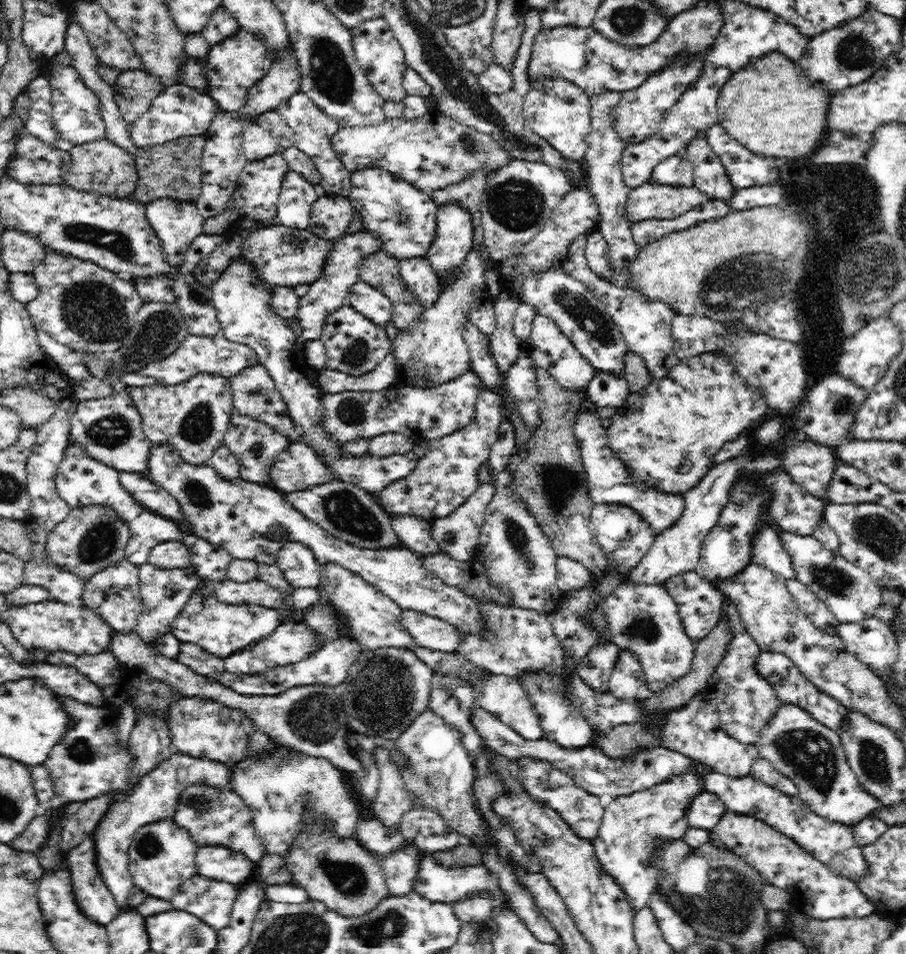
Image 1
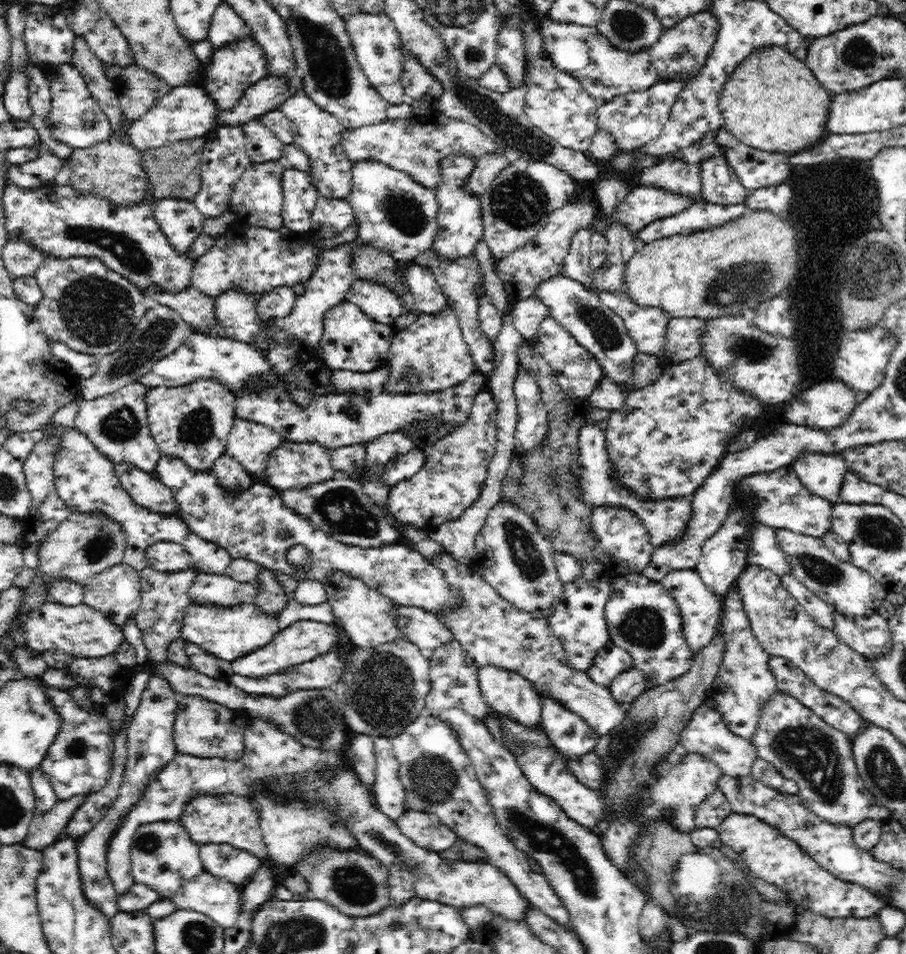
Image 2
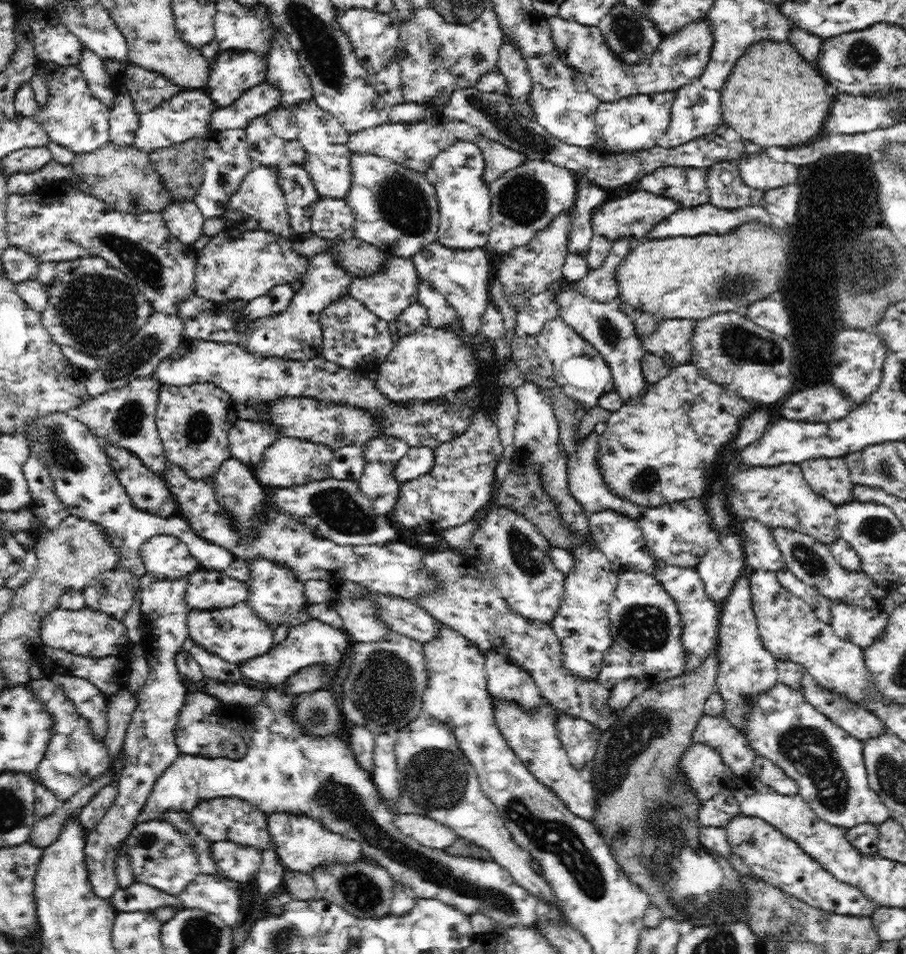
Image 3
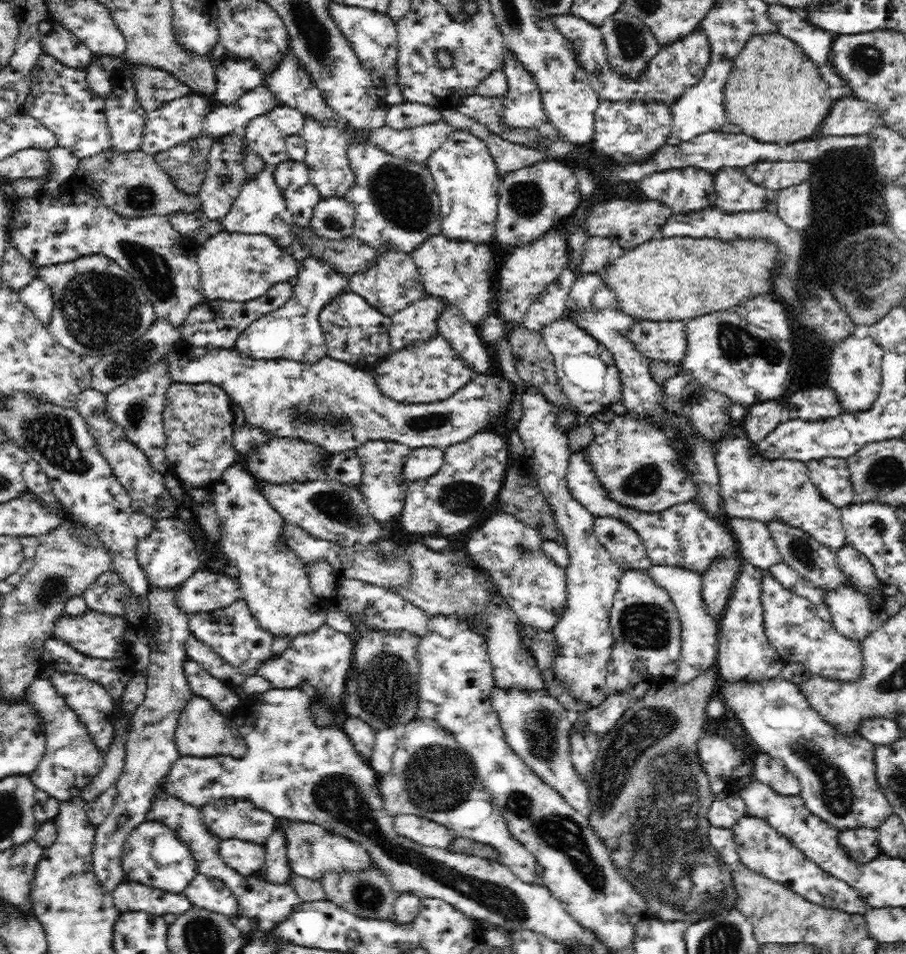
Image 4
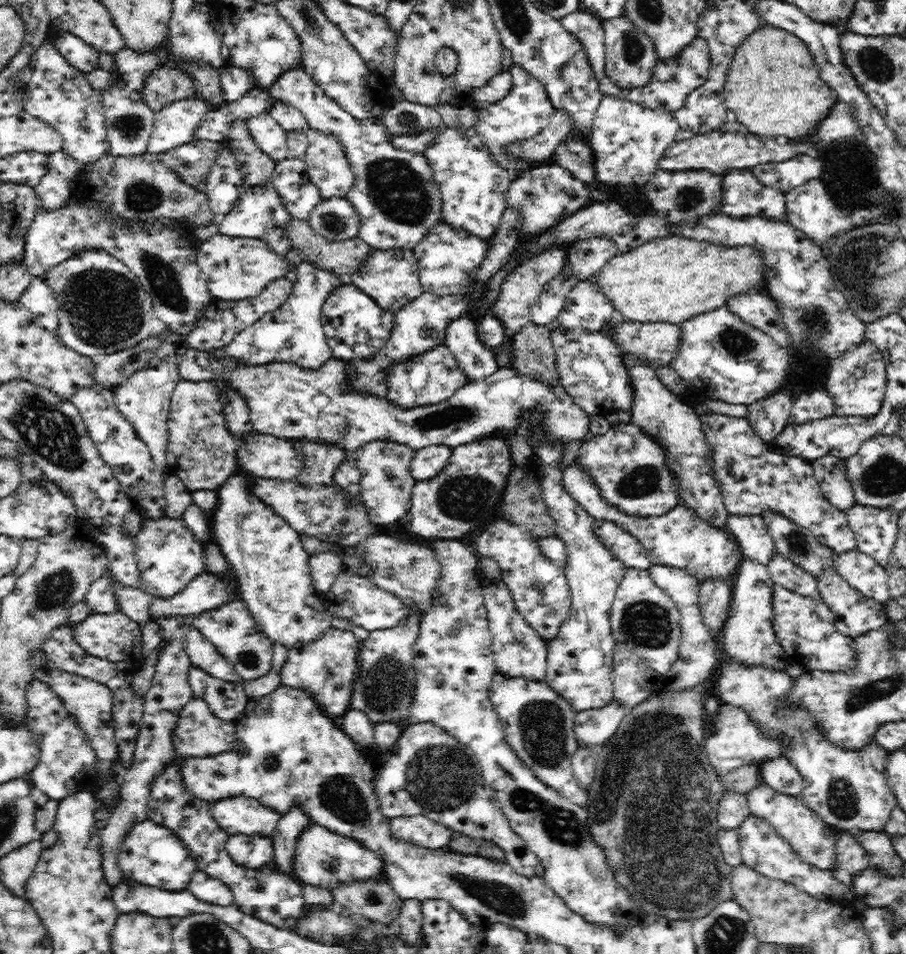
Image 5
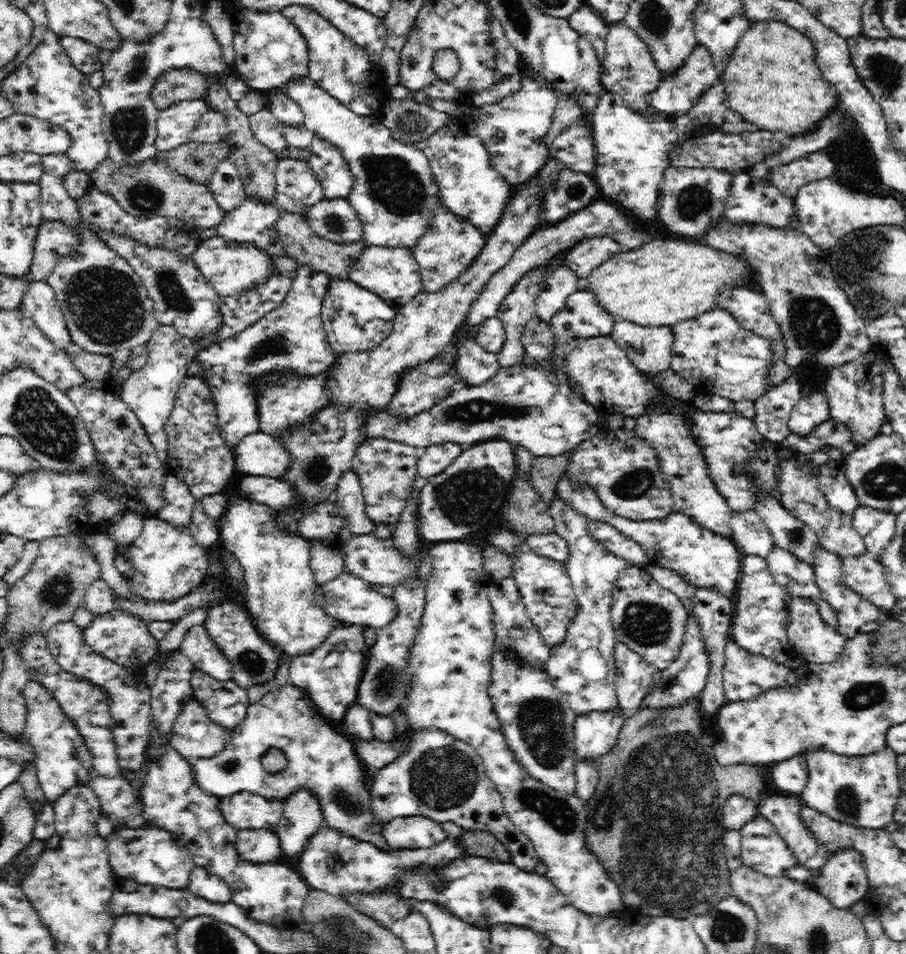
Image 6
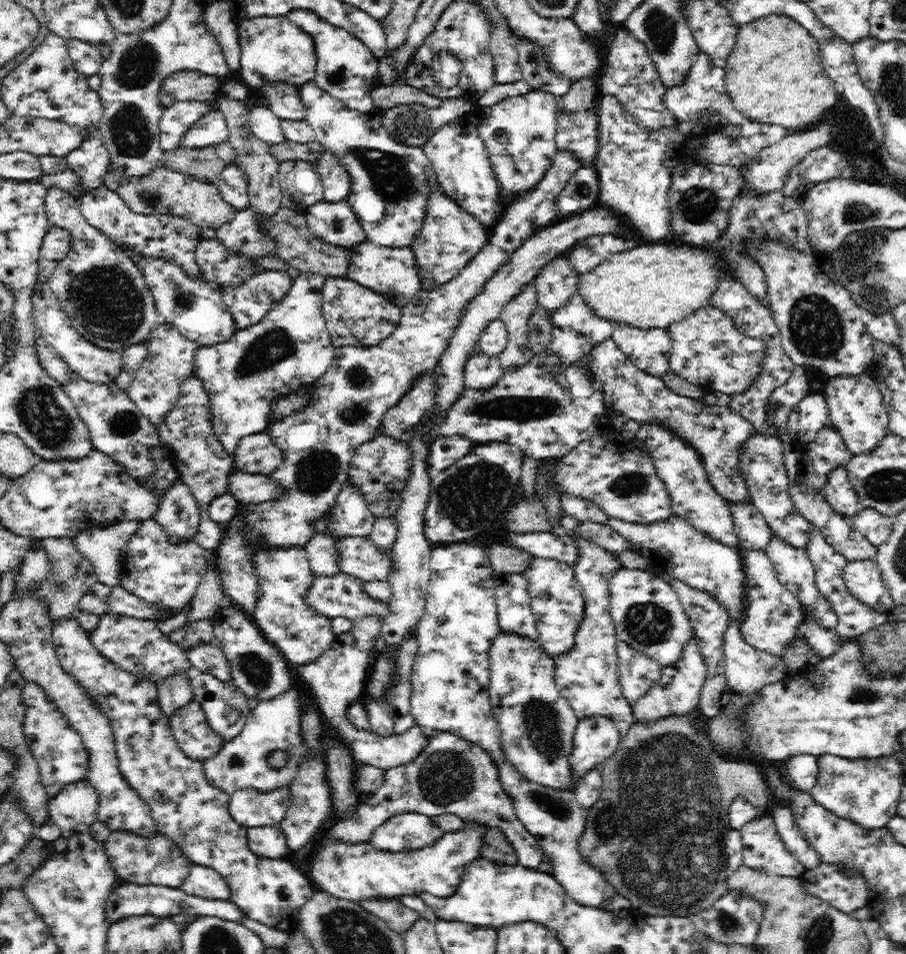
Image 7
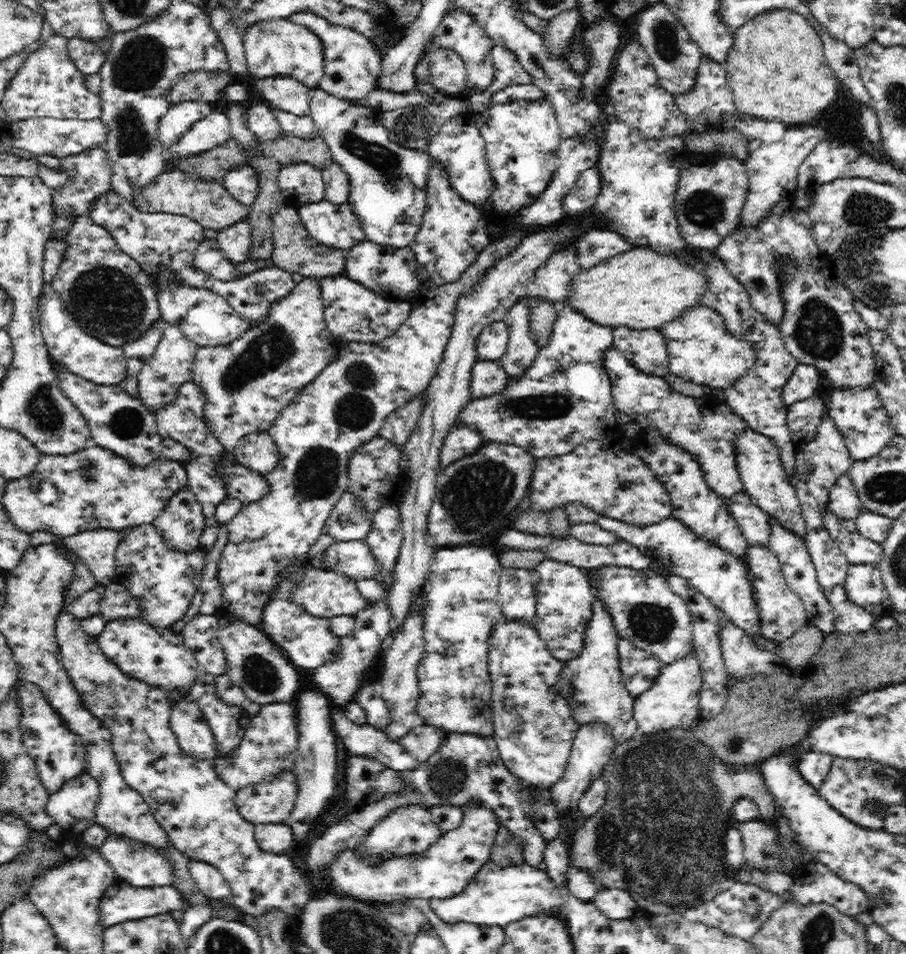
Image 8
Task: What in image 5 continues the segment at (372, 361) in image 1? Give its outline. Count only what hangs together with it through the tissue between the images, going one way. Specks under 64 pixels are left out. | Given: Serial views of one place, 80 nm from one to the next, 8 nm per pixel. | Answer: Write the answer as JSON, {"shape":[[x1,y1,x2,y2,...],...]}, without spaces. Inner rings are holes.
{"shape":[[346,280,336,286,322,307,321,321,323,332,332,356,344,362,355,359,370,359,386,345,390,336,394,315,382,310,370,295]]}

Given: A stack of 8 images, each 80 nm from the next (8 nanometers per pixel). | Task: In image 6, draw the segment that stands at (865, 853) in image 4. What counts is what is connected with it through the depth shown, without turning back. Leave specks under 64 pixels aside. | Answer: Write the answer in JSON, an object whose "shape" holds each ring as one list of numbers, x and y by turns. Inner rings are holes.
{"shape":[[843,851,829,858,820,869,814,889,835,908,849,910,852,904,862,900,871,889,862,859,854,851]]}

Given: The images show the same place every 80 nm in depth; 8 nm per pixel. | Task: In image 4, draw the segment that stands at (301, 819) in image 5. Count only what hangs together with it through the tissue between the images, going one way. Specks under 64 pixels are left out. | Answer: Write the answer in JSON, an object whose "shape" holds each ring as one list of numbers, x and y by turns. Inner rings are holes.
{"shape":[[276,826,273,834,266,840,266,862,261,873,270,881,282,883,288,881,292,870,288,863,288,843,284,831]]}

